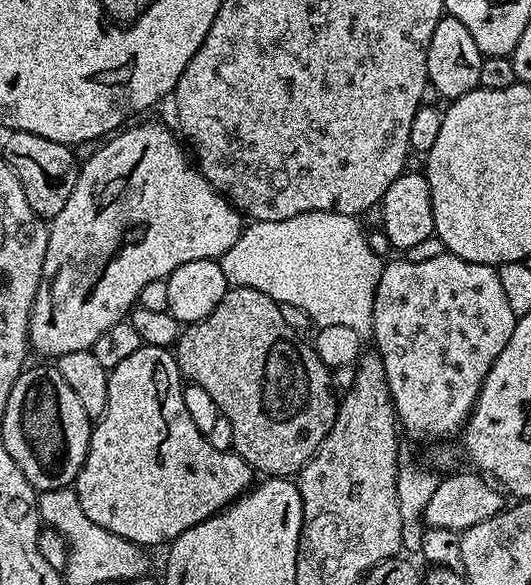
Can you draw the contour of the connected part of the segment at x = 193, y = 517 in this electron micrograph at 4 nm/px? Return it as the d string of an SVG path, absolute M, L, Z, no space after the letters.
M141 344L138 352L132 353L127 360L122 360L122 364L118 364L113 370L109 370L108 399L106 400L104 417L93 425L92 438L88 441L88 455L74 483L78 504L82 504L82 512L86 512L86 516L90 516L90 520L94 520L94 524L136 543L141 548L160 545L163 547L165 544L171 544L182 532L186 532L186 528L194 528L194 524L206 520L210 516L214 516L219 510L224 510L232 505L236 499L248 493L254 482L254 471L246 460L242 460L240 455L231 449L219 450L218 447L211 446L204 439L199 424L192 419L192 414L188 411L188 402L184 399L183 385L185 386L185 383L182 381L182 375L176 363L176 355L171 349L163 350L162 348Z

